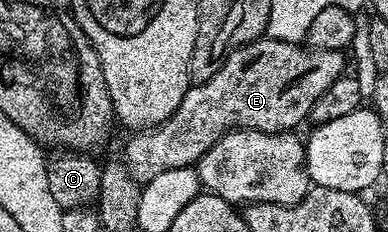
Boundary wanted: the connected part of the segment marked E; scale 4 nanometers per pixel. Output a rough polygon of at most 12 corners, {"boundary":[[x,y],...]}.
{"boundary":[[267,38],[229,52],[174,114],[133,131],[143,186],[225,132],[292,132],[344,52]]}

